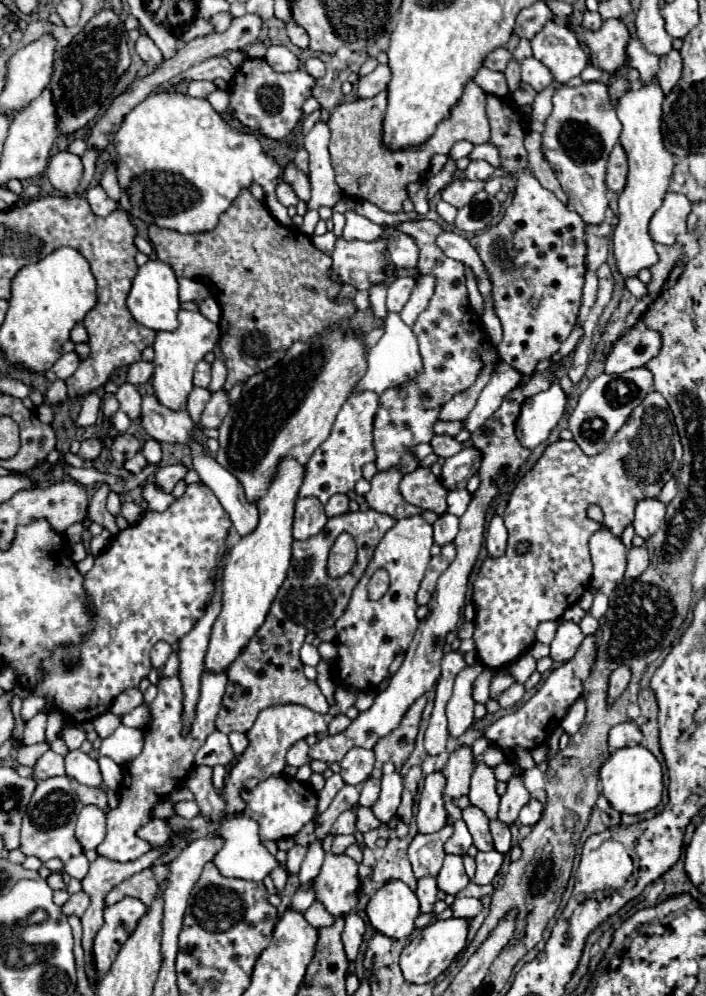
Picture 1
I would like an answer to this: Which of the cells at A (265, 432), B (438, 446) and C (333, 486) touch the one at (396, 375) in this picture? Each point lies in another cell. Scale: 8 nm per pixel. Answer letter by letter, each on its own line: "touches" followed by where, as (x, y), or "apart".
A: touches (364, 373)
B: apart
C: touches (366, 391)

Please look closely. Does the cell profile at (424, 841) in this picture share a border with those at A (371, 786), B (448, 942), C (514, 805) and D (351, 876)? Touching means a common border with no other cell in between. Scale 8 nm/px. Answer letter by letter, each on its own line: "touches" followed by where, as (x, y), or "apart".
A: apart
B: apart
C: apart
D: apart

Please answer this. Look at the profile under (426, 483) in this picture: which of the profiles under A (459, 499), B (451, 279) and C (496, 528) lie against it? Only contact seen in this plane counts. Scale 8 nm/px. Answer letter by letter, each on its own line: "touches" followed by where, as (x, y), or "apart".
A: touches (446, 501)
B: touches (411, 471)
C: apart

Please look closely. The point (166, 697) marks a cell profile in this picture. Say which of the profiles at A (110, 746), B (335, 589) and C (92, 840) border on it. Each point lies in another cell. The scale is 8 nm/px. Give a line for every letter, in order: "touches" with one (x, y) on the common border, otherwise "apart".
A: touches (141, 750)
B: touches (221, 701)
C: touches (105, 831)

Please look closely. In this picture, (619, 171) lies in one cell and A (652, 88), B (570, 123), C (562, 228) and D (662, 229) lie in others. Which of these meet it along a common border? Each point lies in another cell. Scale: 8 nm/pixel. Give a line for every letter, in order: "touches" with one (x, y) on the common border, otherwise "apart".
A: touches (627, 166)
B: touches (606, 169)
C: apart
D: apart

